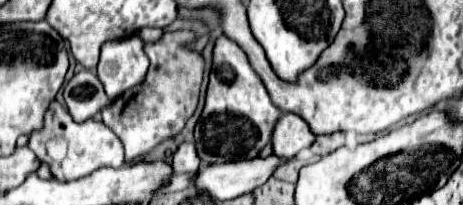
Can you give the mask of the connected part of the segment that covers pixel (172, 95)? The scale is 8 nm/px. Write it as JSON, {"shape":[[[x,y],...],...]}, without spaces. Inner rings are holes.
{"shape":[[[175,31],[163,33],[163,39],[157,43],[147,43],[145,53],[151,59],[151,67],[145,81],[117,97],[101,113],[103,123],[121,139],[127,161],[147,155],[163,139],[177,135],[185,127],[185,121],[193,115],[203,79],[203,57],[185,47],[185,43],[193,39],[191,31]]]}

